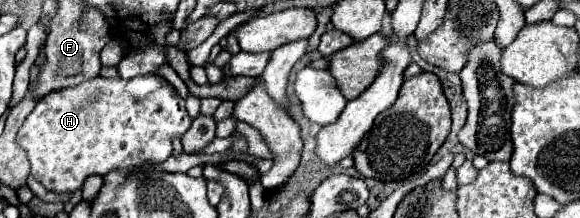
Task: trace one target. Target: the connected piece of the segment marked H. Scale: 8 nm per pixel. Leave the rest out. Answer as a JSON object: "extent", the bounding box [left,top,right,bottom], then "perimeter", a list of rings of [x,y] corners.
{"extent":[18,75,192,193],"perimeter":[[[140,75],[130,81],[120,77],[114,79],[92,79],[90,83],[82,83],[82,87],[52,91],[42,97],[34,111],[26,117],[24,125],[18,131],[18,143],[26,149],[32,175],[48,189],[56,193],[76,191],[82,187],[86,177],[90,175],[106,175],[112,169],[128,169],[142,161],[162,163],[172,153],[172,137],[182,137],[192,119],[184,109],[184,99],[178,101],[176,89],[158,75]]]}

